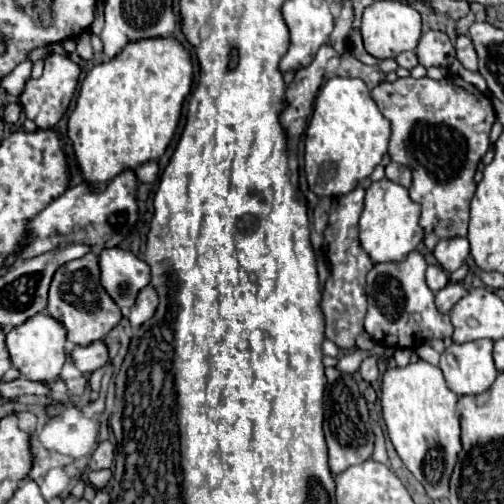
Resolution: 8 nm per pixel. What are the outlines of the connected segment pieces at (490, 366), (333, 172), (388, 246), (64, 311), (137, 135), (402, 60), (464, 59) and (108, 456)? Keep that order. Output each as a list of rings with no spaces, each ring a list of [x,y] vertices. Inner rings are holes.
[[[492,340],[452,344],[440,358],[446,384],[458,396],[482,394],[496,380],[498,370],[492,360]],[[450,358],[454,364],[450,364]]]
[[[330,78],[318,92],[314,102],[312,120],[306,128],[306,154],[304,154],[304,172],[308,180],[308,188],[316,196],[340,196],[352,192],[364,178],[372,174],[372,170],[380,164],[382,156],[388,150],[388,136],[390,136],[390,124],[380,114],[376,102],[370,96],[370,90],[366,84],[358,78]]]
[[[380,180],[372,182],[366,190],[364,212],[360,216],[360,246],[372,258],[372,262],[402,262],[406,256],[418,248],[424,232],[418,224],[420,206],[410,200],[408,190],[396,182]]]
[[[88,252],[86,256],[58,268],[48,292],[48,312],[68,328],[68,340],[78,346],[88,346],[94,340],[102,340],[120,322],[120,308],[114,300],[110,300],[110,296],[106,296],[106,290],[100,284],[98,256],[94,252]]]
[[[176,38],[136,40],[112,60],[96,64],[86,74],[76,108],[68,118],[68,138],[74,144],[84,180],[102,188],[122,170],[158,160],[176,132],[192,82],[190,52]]]
[[[402,52],[396,56],[396,62],[406,68],[406,70],[412,70],[414,66],[418,66],[418,56],[414,52]]]
[[[458,36],[456,40],[456,52],[458,52],[458,60],[460,64],[466,68],[466,70],[472,70],[476,72],[478,70],[478,56],[476,56],[476,50],[474,50],[474,44],[468,36]]]
[[[100,442],[98,448],[94,450],[92,458],[90,458],[90,468],[92,470],[102,470],[102,468],[110,468],[114,460],[114,448],[110,442]]]

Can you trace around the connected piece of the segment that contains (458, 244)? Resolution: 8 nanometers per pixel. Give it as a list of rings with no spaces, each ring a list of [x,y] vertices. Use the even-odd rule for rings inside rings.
[[[454,238],[454,240],[440,240],[434,248],[434,258],[440,262],[440,266],[446,272],[458,270],[464,260],[468,258],[470,244],[466,238]]]

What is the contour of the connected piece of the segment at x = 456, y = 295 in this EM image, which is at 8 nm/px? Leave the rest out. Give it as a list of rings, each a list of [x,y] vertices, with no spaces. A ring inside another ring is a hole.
[[[448,284],[448,286],[444,286],[438,294],[436,294],[436,308],[438,308],[438,312],[440,314],[448,314],[452,308],[454,308],[454,304],[460,300],[460,298],[464,298],[466,296],[466,288],[462,286],[462,284]]]

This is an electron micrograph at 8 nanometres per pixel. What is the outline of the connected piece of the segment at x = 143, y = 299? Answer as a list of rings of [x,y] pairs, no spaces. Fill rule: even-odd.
[[[148,284],[146,288],[142,288],[142,292],[136,298],[136,304],[130,308],[128,320],[130,320],[132,328],[138,328],[146,320],[150,320],[154,316],[154,312],[156,312],[156,306],[158,306],[156,288],[152,284]]]

